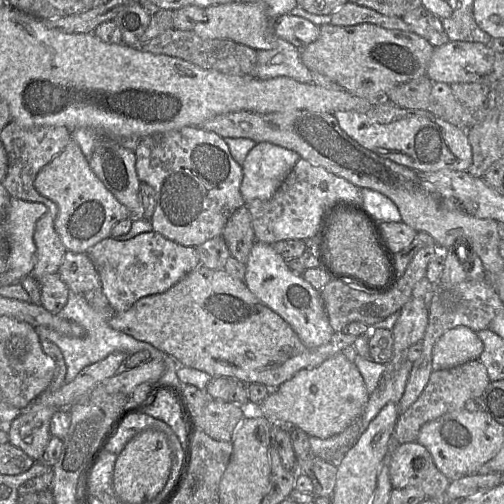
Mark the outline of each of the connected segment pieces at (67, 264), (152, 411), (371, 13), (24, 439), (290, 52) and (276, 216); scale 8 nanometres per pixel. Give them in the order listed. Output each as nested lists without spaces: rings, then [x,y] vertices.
[[[66,251],[58,274],[69,291],[75,294],[84,295],[101,287],[99,274],[87,253]]]
[[[156,387],[153,402],[150,405],[146,405],[142,413],[168,424],[183,446],[185,441],[185,424],[179,405],[169,392],[159,390]]]
[[[347,2],[331,14],[330,24],[336,26],[353,26],[363,23],[371,23],[385,29],[397,29],[410,31],[410,26],[401,17],[385,16],[368,7]]]
[[[32,401],[8,427],[9,443],[39,461],[51,438],[50,422],[56,407]]]
[[[277,39],[274,49],[257,50],[253,77],[261,80],[288,77],[301,83],[313,83],[311,71],[301,61],[301,49],[282,39]]]
[[[300,158],[274,195],[266,200],[246,203],[256,241],[273,245],[283,240],[306,240],[317,235],[320,215],[336,199],[362,203],[360,188],[323,167],[314,166]]]

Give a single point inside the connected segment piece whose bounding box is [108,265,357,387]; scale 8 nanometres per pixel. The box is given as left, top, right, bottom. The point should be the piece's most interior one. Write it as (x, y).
(210, 321)

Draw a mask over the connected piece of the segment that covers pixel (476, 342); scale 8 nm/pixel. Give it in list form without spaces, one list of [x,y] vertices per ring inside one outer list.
[[[467,326],[447,330],[436,341],[432,353],[433,371],[451,369],[476,360],[484,345],[477,333]]]

